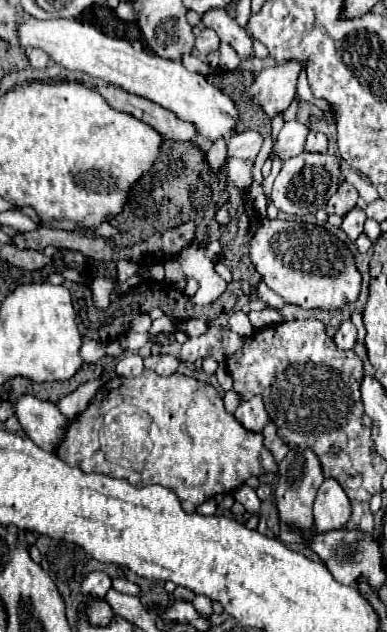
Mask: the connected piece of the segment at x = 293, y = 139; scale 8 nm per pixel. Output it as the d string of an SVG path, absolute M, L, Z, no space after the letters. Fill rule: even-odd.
M288 121L284 123L284 127L278 133L278 139L270 151L270 159L272 157L280 157L282 161L298 155L304 151L304 141L306 141L308 129L306 125L298 123L298 121Z

